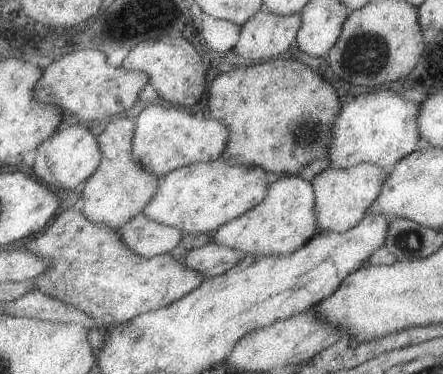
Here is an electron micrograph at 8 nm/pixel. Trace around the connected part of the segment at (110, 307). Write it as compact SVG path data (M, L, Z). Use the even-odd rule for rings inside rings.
M81 198L59 214L39 238L24 246L52 262L47 273L31 281L39 291L79 307L105 327L125 325L144 313L170 306L204 284L207 277L181 264L171 254L151 259L136 254L117 229L93 223L84 214L84 204Z

